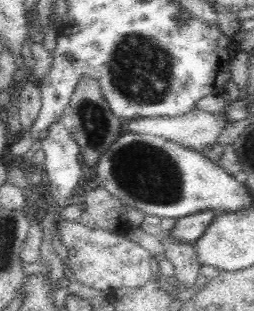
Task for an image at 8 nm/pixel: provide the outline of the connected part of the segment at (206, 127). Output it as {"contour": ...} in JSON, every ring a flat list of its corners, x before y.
{"contour":[[198,108,172,118,134,118,124,121,124,131,150,134,196,151,218,142,228,119,212,118]]}

